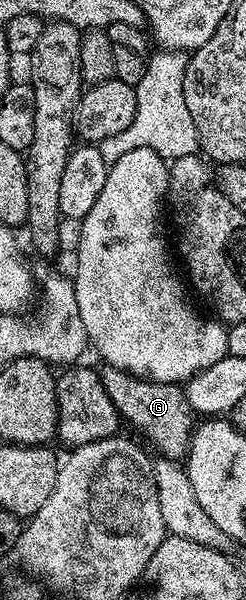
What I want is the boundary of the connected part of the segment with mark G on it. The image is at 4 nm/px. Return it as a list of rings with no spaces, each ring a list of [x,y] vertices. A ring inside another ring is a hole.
[[[105,366],[100,371],[100,380],[114,401],[125,424],[133,423],[165,459],[180,461],[188,454],[194,430],[194,412],[183,390],[175,383],[159,383],[156,380],[140,378],[120,368]]]

